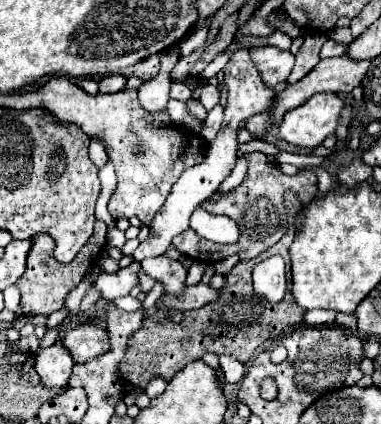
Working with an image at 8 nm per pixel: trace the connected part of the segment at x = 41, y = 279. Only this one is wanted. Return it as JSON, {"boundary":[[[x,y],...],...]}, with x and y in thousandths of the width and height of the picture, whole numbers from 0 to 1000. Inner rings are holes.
{"boundary":[[[255,519],[249,524],[249,552],[213,585],[213,594],[181,623],[160,623],[160,618],[139,613],[144,566],[129,552],[92,552],[81,594],[71,604],[71,637],[50,656],[60,731],[66,736],[92,736],[92,741],[134,741],[134,736],[165,726],[171,722],[171,698],[213,665],[213,656],[228,646],[228,637],[265,613],[276,580],[281,580],[281,533],[276,533],[276,524]]]}

